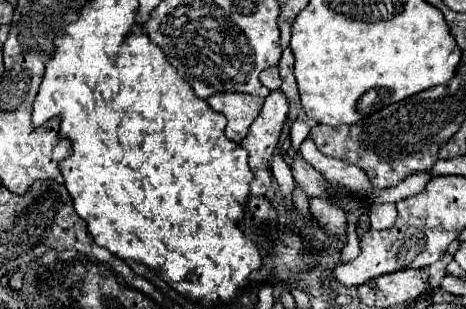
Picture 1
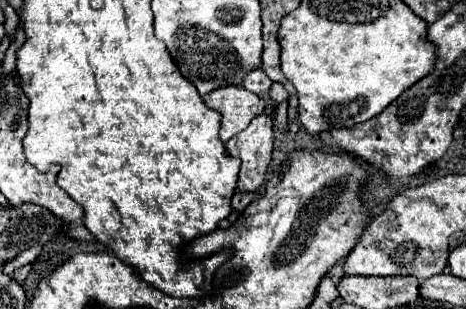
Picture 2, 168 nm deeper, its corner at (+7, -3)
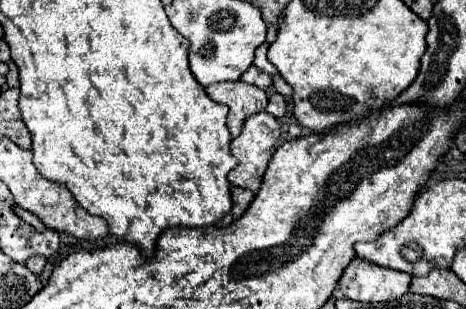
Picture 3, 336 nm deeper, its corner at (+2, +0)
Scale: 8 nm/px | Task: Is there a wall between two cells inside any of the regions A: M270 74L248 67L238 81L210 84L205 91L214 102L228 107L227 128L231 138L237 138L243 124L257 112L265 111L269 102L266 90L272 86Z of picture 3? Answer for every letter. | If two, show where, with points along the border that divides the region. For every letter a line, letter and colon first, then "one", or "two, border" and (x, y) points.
A: two, border (240, 80), (257, 85), (265, 91)

